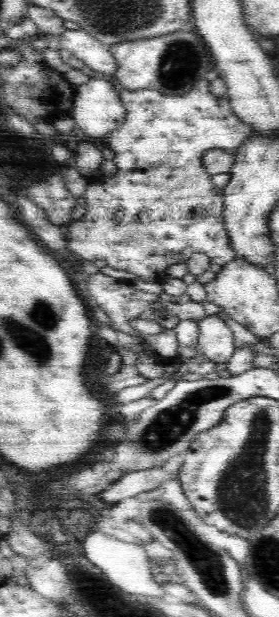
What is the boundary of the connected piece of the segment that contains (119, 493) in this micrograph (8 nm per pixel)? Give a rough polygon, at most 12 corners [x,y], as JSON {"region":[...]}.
{"region":[[164,467],[133,471],[103,490],[109,504],[161,486],[175,477]]}

